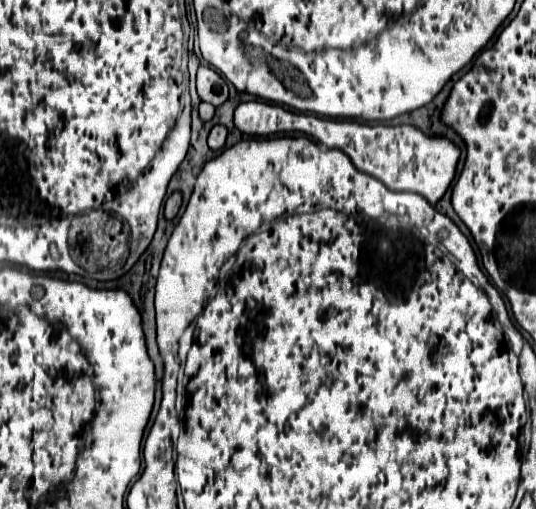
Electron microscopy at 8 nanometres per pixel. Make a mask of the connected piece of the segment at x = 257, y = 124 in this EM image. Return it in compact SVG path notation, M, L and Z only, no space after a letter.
M247 101L235 109L235 127L245 135L275 135L275 133L305 133L328 149L341 149L353 161L353 165L379 179L393 191L413 191L423 195L435 205L449 189L457 161L461 157L459 147L445 137L429 137L413 125L365 125L356 120L321 119L315 115L291 113L279 105L263 101Z

